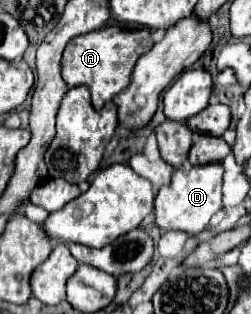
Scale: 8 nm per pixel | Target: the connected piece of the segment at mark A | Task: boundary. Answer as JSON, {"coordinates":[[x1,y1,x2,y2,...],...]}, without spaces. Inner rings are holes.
{"coordinates":[[120,24,102,26,96,32,80,34,68,42,62,56,62,78,72,86,86,86,92,94,92,106,100,110,116,94,128,88,132,80,132,70,136,60,154,46,150,30,146,28,126,28]]}

